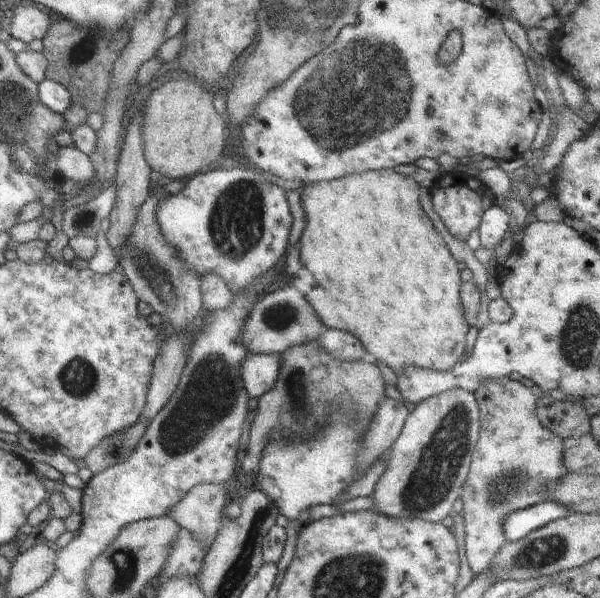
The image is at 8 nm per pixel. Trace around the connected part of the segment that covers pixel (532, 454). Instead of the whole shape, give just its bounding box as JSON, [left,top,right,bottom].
[461,377,567,575]

